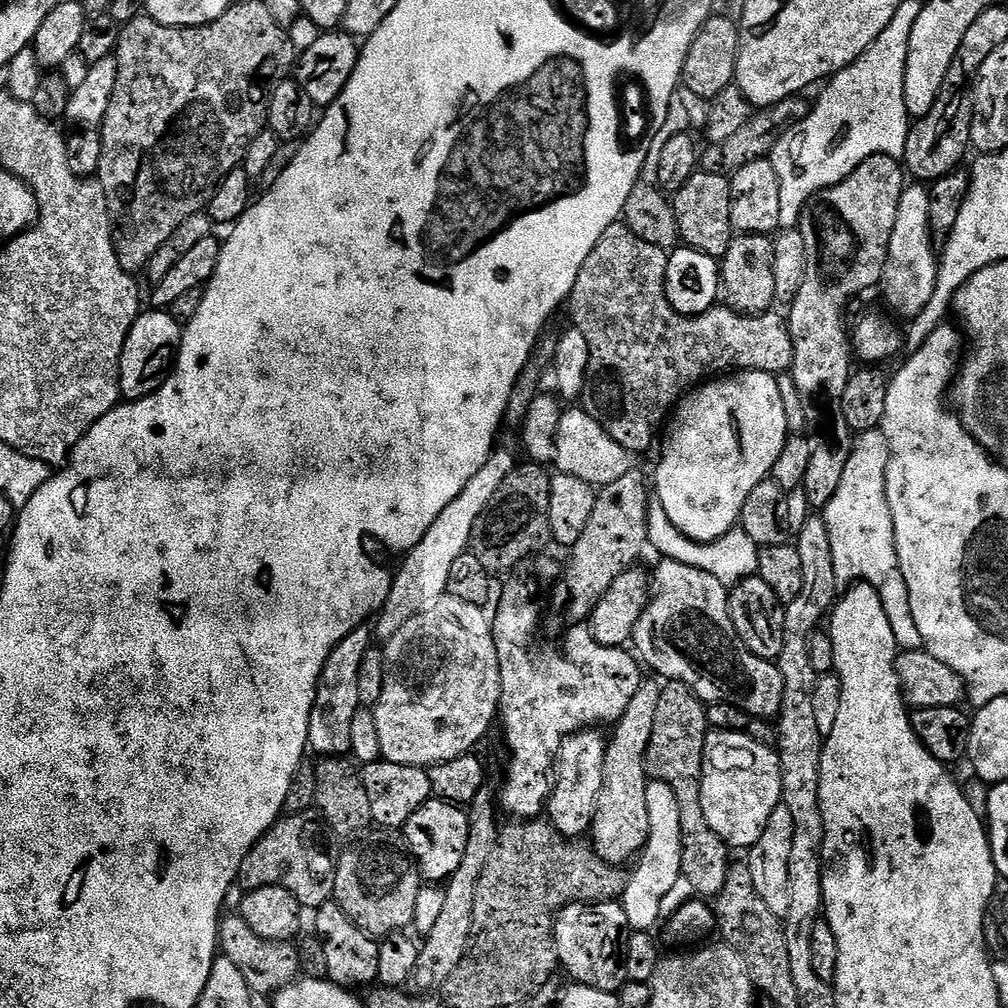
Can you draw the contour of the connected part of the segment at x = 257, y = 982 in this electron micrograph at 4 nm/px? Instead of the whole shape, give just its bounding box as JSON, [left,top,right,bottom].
[218,914,301,997]

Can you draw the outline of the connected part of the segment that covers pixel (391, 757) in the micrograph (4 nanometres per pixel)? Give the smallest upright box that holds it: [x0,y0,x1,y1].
[374,595,500,769]

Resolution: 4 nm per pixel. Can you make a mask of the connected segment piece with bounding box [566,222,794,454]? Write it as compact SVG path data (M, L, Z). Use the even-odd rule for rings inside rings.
M623 222L614 223L608 227L606 234L602 234L602 238L598 238L598 246L594 246L594 250L590 250L586 262L578 270L578 278L572 287L572 295L566 301L566 308L572 311L571 323L585 336L586 342L590 346L590 366L588 367L586 382L584 383L582 407L584 411L590 414L590 418L600 421L602 427L610 434L610 438L614 438L614 442L618 442L618 446L622 446L633 454L644 452L651 446L652 439L656 436L656 431L660 427L660 431L665 427L666 417L675 409L681 397L693 386L699 385L709 378L716 378L721 374L731 373L733 370L784 374L791 369L794 362L794 346L790 338L790 330L785 317L783 315L775 316L775 311L769 310L763 315L755 316L738 313L727 306L714 307L708 312L703 312L701 316L683 316L674 311L668 301L668 295L664 292L668 258L669 253L665 249L658 246L650 246L650 242L642 242L642 238L638 238L638 234L631 232L627 224Z

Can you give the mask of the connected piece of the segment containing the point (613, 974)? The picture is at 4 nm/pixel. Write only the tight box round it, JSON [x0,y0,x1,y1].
[556,902,630,993]

